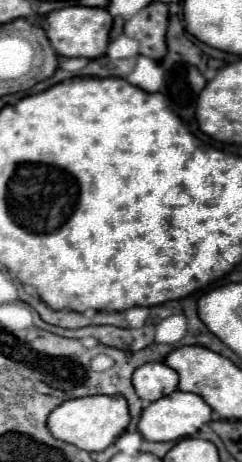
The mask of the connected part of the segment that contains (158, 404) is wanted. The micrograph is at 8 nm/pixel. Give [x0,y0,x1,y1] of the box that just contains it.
[138,391,212,441]

